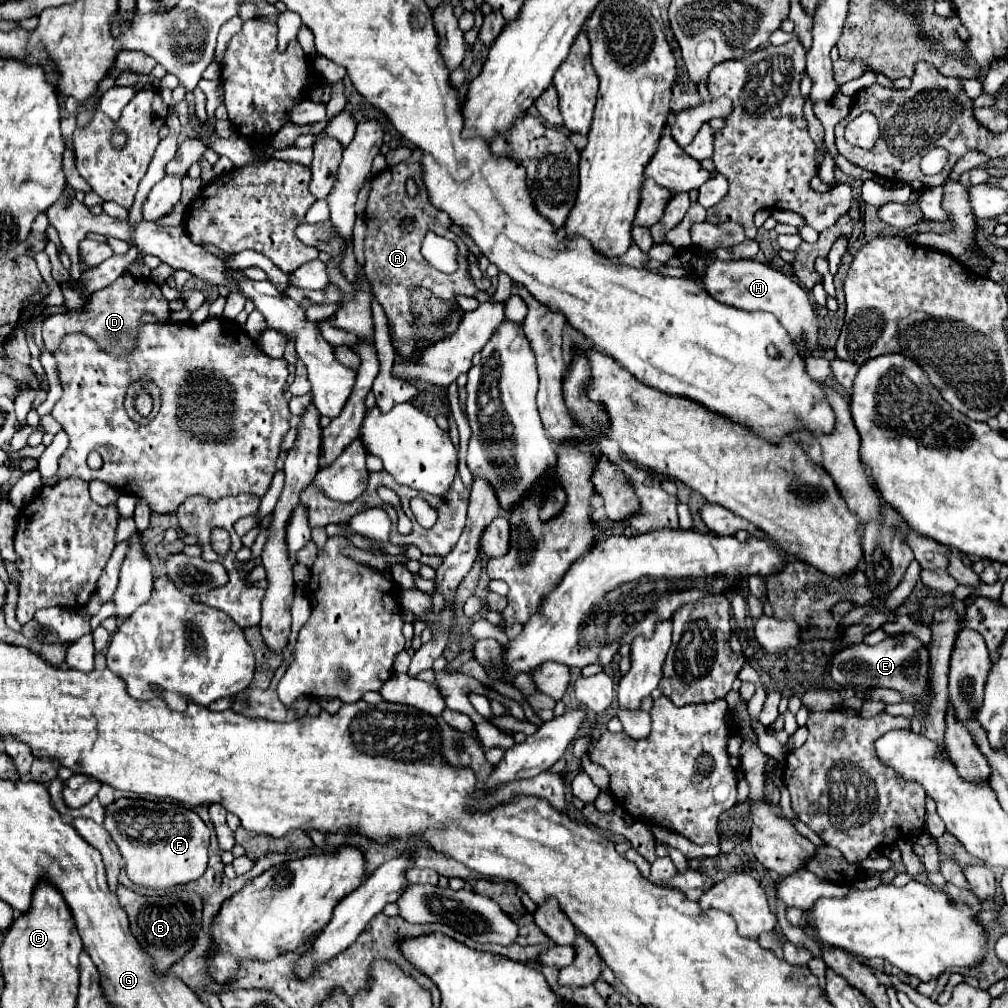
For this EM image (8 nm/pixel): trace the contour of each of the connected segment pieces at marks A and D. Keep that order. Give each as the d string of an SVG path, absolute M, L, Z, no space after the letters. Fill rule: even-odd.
M419 147L413 149L413 155L391 167L381 171L379 175L375 175L373 179L373 187L371 187L371 195L369 195L369 203L365 209L365 225L367 225L367 233L365 233L365 271L367 277L371 279L373 287L375 287L375 297L377 301L383 305L385 315L389 319L389 325L397 325L397 319L407 319L411 325L415 323L415 313L413 313L413 301L411 301L411 293L415 289L429 289L435 297L443 299L445 303L451 303L451 311L437 323L437 327L445 333L445 337L449 337L451 333L457 331L459 321L463 311L459 309L459 305L455 303L455 295L467 295L473 297L477 293L477 287L473 283L473 279L469 277L469 267L467 267L467 255L469 249L465 245L465 241L451 233L451 217L445 211L439 211L437 207L431 205L425 183L423 183L423 165L421 165L421 157L423 151ZM407 177L413 177L417 187L419 187L419 195L415 199L407 197L405 191L405 181ZM405 217L413 217L415 225L409 231L401 231L401 221ZM429 231L435 231L437 235L443 235L451 241L457 243L459 247L459 269L451 275L441 273L437 269L433 269L425 257L421 255L421 243L425 239L425 235Z
M121 275L105 289L91 295L89 307L85 311L67 311L67 313L55 313L49 315L43 323L43 341L45 347L55 353L55 347L59 347L59 339L67 333L87 333L93 339L99 339L99 347L107 347L107 351L127 351L127 347L135 347L135 327L141 323L141 313L151 311L159 317L157 323L169 321L169 301L161 295L159 285L153 281L145 281L133 275Z

